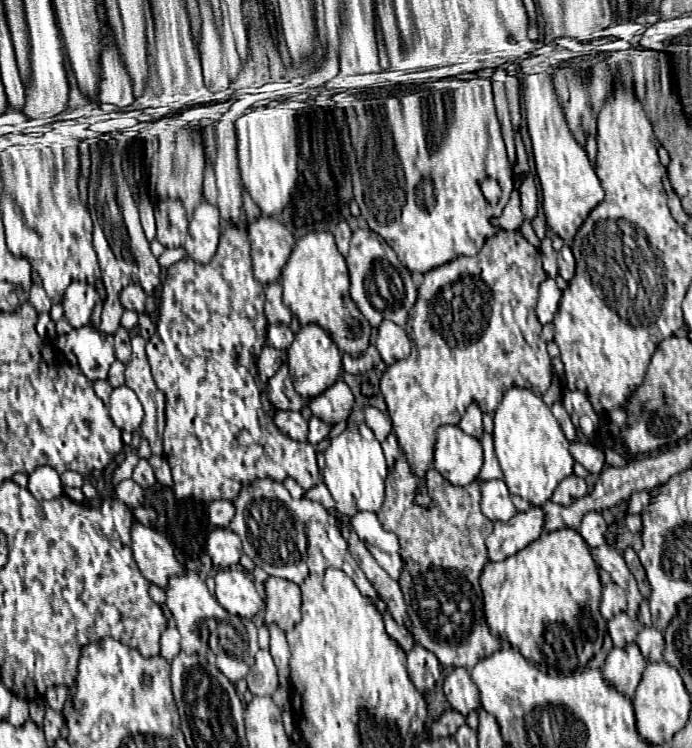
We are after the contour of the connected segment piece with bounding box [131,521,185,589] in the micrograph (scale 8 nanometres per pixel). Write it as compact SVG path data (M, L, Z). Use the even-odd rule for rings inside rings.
M135 521L131 529L131 539L133 539L133 557L141 573L153 585L167 589L167 581L171 577L179 577L179 573L185 573L183 565L175 559L173 547L165 539L165 535Z

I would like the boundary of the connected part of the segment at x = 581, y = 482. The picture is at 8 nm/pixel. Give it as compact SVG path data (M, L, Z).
M569 475L557 485L557 489L553 491L551 501L559 503L559 505L571 505L575 499L581 499L585 495L587 495L585 479L577 477L577 475Z

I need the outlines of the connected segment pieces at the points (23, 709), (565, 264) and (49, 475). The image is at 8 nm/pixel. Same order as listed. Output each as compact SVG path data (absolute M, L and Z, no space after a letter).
M15 697L11 703L11 715L9 715L9 723L19 727L25 725L29 719L29 709L27 709L27 701L21 697Z
M567 245L559 251L559 275L561 275L565 281L571 281L573 275L575 275L575 259L571 257Z
M39 467L39 469L35 469L29 475L27 489L39 501L55 499L55 497L63 495L63 483L61 483L59 475L55 473L55 469L51 469L51 467Z

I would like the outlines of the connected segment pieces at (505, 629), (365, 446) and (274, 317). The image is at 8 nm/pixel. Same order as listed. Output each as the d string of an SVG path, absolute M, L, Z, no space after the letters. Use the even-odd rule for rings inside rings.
M567 527L551 531L499 563L485 563L479 581L491 633L507 639L529 661L541 663L543 635L549 651L547 665L561 673L585 667L601 649L607 631L607 623L599 613L601 583L591 549L577 531ZM547 619L549 625L545 627Z
M347 423L347 429L333 437L325 449L325 469L323 481L329 487L337 511L353 517L357 511L379 511L383 497L385 497L385 477L387 465L381 443L375 439L373 431L365 423Z
M271 283L265 289L265 317L269 323L291 323L291 309L283 303L281 299L281 285L279 283Z

